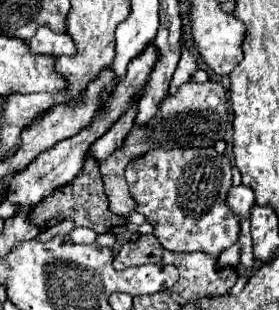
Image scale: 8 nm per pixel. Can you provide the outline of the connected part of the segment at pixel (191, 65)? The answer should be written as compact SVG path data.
M182 49L182 59L176 67L176 73L170 81L169 94L175 95L176 89L184 83L184 81L190 81L190 75L196 71L196 59L192 53L188 53L186 49Z

